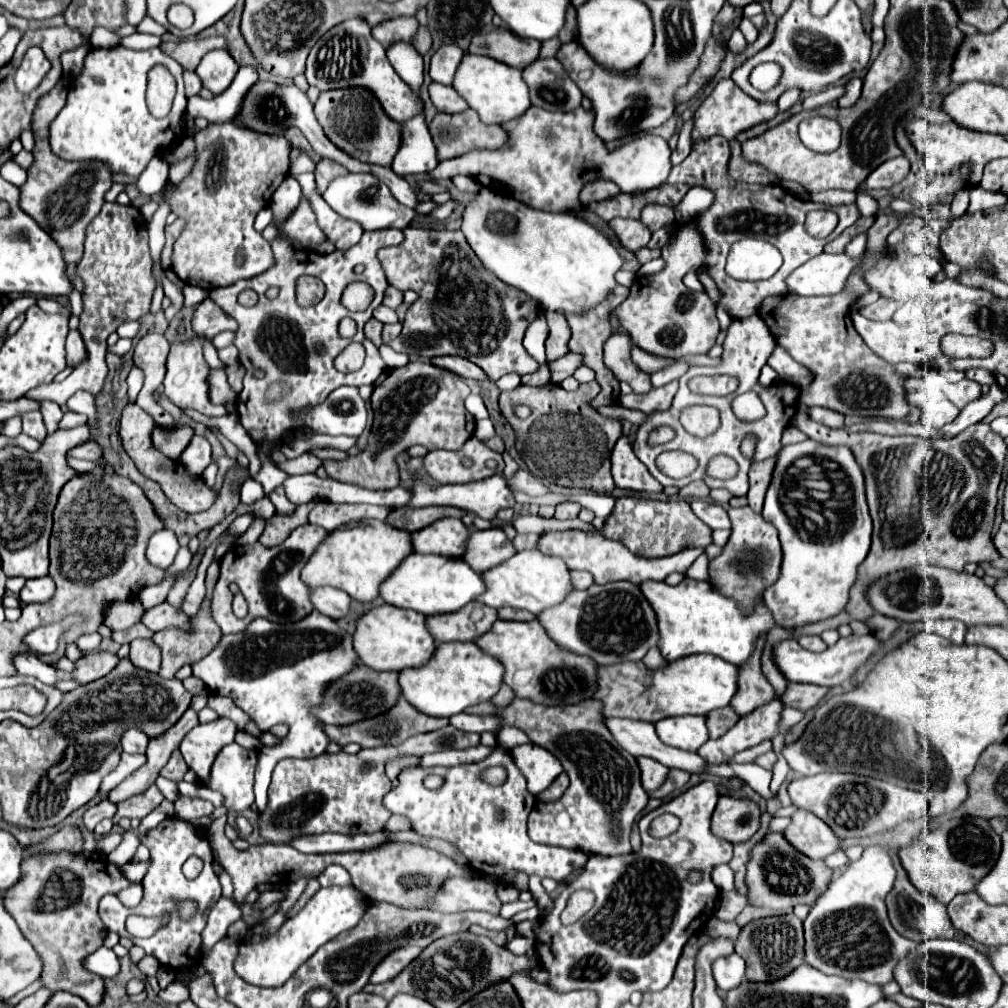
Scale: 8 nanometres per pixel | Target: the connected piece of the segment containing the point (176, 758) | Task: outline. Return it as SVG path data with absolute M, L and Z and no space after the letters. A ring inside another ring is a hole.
M176 749L176 751L172 753L170 761L166 763L166 767L160 771L160 775L166 777L166 779L170 779L170 781L180 781L186 771L188 771L188 765L186 765L186 761L182 759L182 753Z

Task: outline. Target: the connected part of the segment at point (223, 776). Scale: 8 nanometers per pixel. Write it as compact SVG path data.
M230 743L218 753L208 785L226 797L224 807L230 811L244 811L254 803L254 767L254 749L244 749L238 743Z

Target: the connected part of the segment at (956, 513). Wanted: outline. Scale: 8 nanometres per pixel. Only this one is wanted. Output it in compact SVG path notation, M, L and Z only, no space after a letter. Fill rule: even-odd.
M796 413L794 425L818 443L848 445L852 449L856 463L862 467L866 479L866 497L874 523L874 535L870 553L858 567L858 579L852 587L850 603L846 605L844 613L796 631L788 631L784 627L774 627L768 631L768 641L762 653L762 671L776 689L776 697L786 691L788 681L772 661L772 645L780 639L800 637L804 633L820 635L822 631L836 629L838 625L850 623L852 619L866 621L874 615L874 609L868 605L866 599L866 589L874 579L920 563L962 571L966 563L984 563L1000 557L990 539L990 531L994 523L996 491L1006 459L1006 443L996 433L992 433L986 423L976 423L952 439L930 441L926 461L922 469L916 467L916 477L906 483L906 489L904 467L908 465L908 471L912 469L912 455L908 455L904 461L904 445L900 443L900 437L830 429L812 421L810 417L804 417L804 413Z

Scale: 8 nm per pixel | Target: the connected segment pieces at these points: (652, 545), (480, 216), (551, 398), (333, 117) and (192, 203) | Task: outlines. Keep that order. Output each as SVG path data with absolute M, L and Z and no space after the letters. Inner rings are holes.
M618 497L612 513L608 515L602 535L624 543L640 557L668 557L688 547L708 547L712 531L690 509L686 501L654 501L642 497Z
M482 187L464 207L464 237L480 257L484 267L492 271L504 283L536 297L546 311L564 309L566 313L580 313L590 309L592 305L600 303L606 293L616 287L614 273L622 267L622 257L618 251L608 243L608 239L592 227L588 221L568 215L568 213L548 213L536 211L526 203L514 197L502 197L488 187Z
M590 381L580 385L574 393L564 391L560 385L548 383L544 387L518 385L516 389L500 395L500 411L514 427L516 449L532 475L562 487L580 487L596 493L614 491L616 485L610 475L610 453L622 435L622 425L618 419L602 417L590 405L598 393L600 385ZM518 405L530 407L530 417L516 417L514 407Z
M334 89L320 93L314 113L326 137L350 157L362 163L390 167L400 147L400 123L392 121L380 107L378 99L366 89Z
M186 117L186 137L194 139L196 143L196 161L192 171L184 181L176 185L176 189L166 197L170 211L176 217L184 219L186 225L180 237L174 243L172 251L172 271L190 285L198 285L204 289L212 287L228 287L240 279L250 279L264 273L274 263L270 243L254 231L254 219L260 209L268 207L272 193L288 175L288 149L290 143L282 135L268 135L268 133L252 133L236 123L214 125L210 123L206 129L196 131L192 117Z

